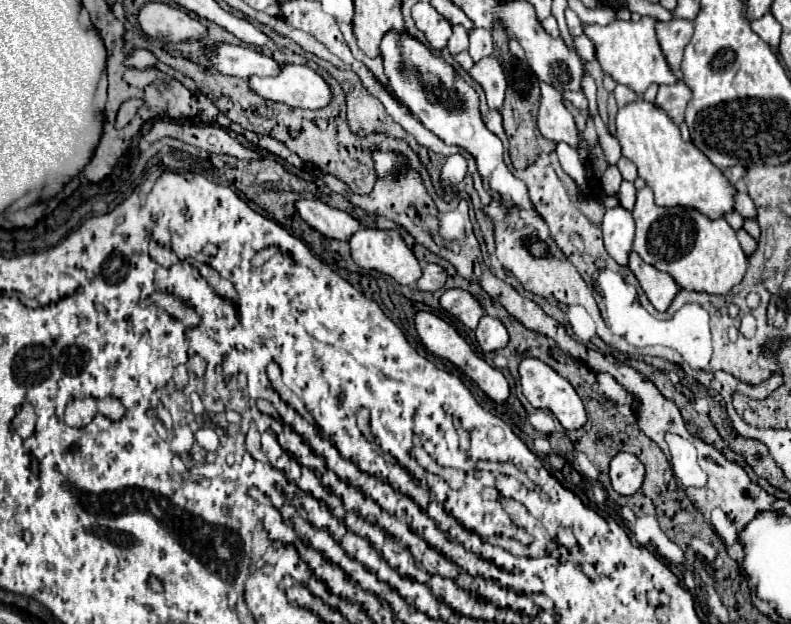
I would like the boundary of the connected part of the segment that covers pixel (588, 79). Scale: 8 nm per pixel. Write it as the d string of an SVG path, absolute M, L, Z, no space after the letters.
M586 72L584 74L584 78L582 78L582 92L586 94L586 98L590 100L590 110L594 110L594 106L596 106L596 84L594 84L594 78Z

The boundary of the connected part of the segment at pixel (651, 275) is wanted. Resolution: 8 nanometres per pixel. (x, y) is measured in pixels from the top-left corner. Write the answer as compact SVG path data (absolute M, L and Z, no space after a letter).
M630 252L628 268L634 272L636 280L640 282L640 286L646 292L652 306L656 310L664 312L670 306L670 302L674 300L676 292L680 290L678 284L672 280L672 276L656 270L654 266L650 266L646 262L642 262L642 258L638 258L638 254L634 254L634 252Z

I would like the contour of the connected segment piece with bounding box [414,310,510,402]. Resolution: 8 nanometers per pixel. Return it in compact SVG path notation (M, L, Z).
M420 310L418 314L416 314L416 330L418 330L418 336L420 336L420 340L422 340L422 344L434 354L434 356L438 356L438 358L444 358L444 360L450 360L454 366L458 366L466 376L470 376L478 386L480 386L480 390L488 396L488 398L492 398L494 402L504 402L506 398L508 398L508 394L510 394L510 388L508 388L508 382L506 382L506 378L504 378L504 374L500 372L500 370L496 370L496 368L492 368L490 364L486 364L482 358L478 358L476 356L476 352L468 346L468 342L448 324L448 322L444 322L442 318L438 318L438 316L434 316L432 312L426 312L426 310Z

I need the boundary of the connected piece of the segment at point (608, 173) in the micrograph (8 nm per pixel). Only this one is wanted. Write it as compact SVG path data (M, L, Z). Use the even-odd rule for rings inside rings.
M609 165L603 173L600 179L600 183L603 187L605 194L613 195L618 192L622 180L622 176L617 166Z

